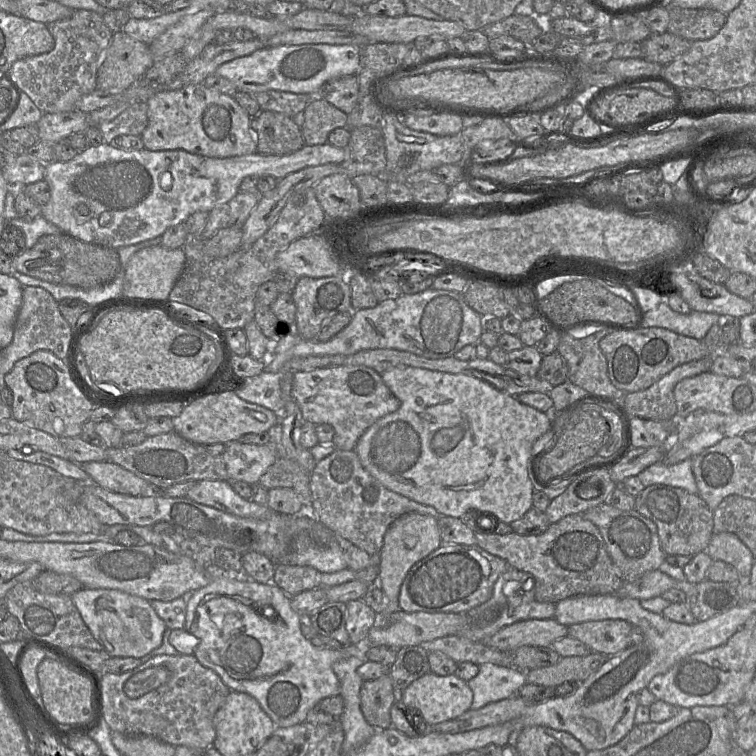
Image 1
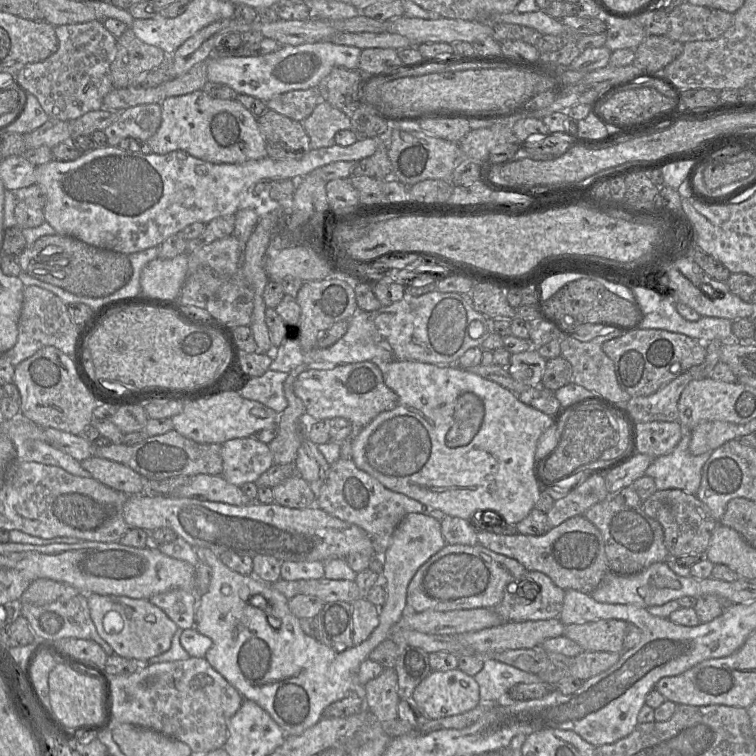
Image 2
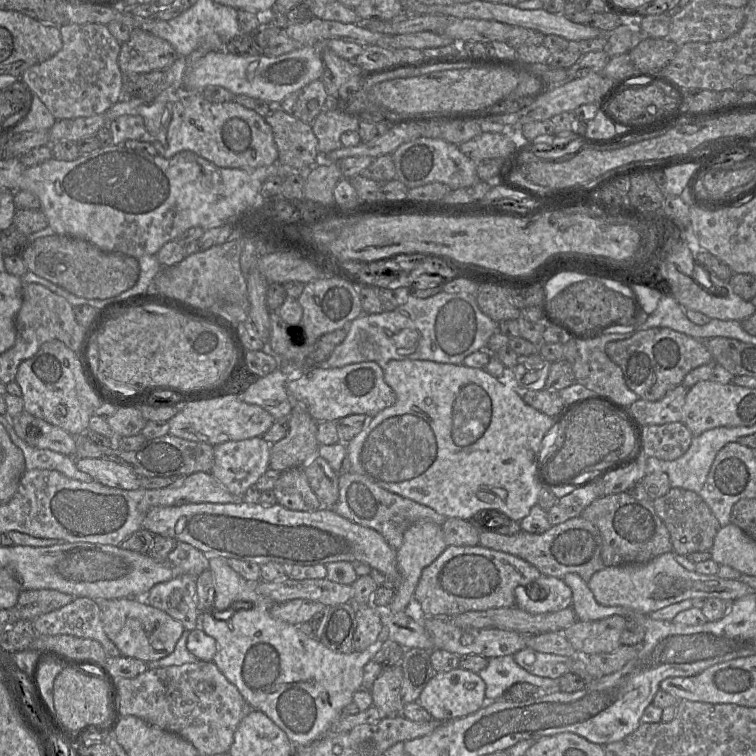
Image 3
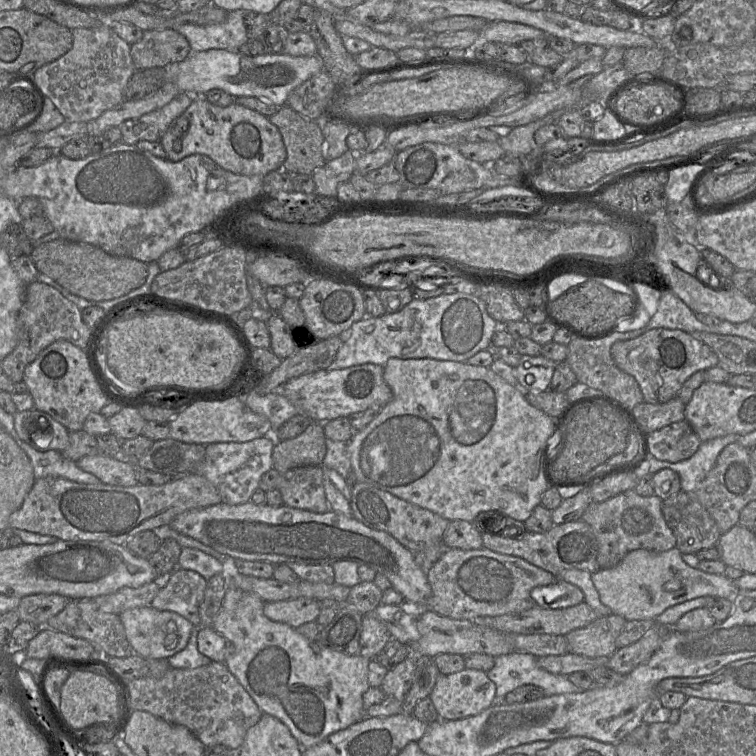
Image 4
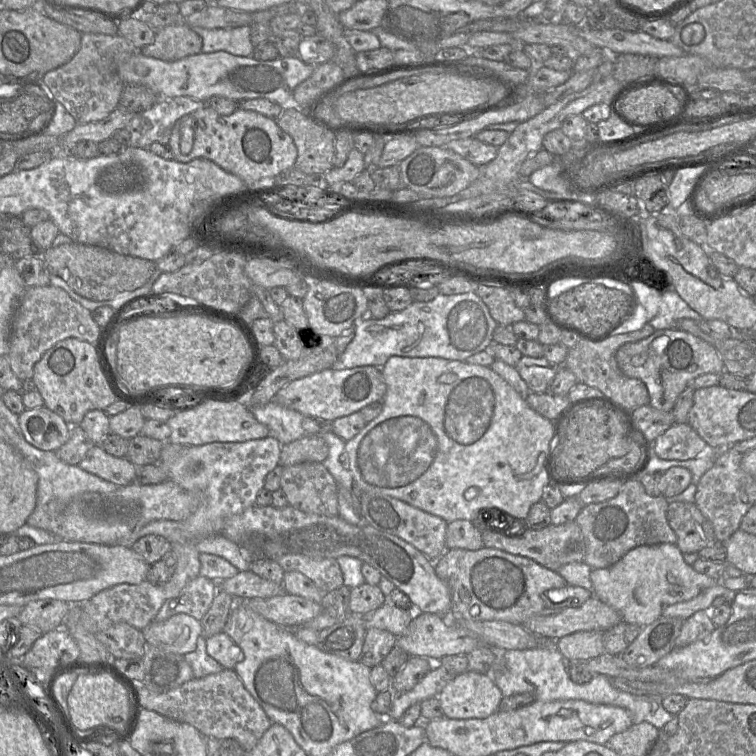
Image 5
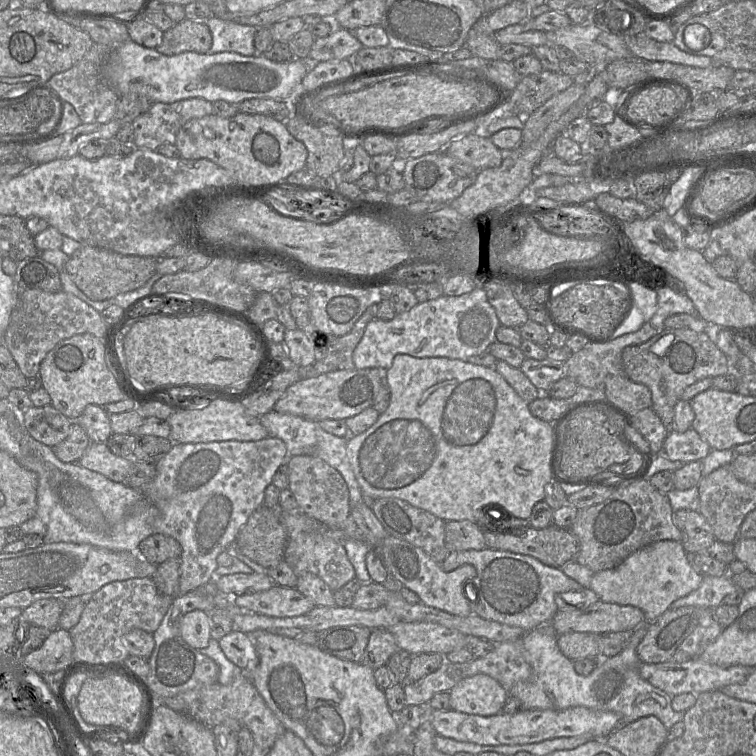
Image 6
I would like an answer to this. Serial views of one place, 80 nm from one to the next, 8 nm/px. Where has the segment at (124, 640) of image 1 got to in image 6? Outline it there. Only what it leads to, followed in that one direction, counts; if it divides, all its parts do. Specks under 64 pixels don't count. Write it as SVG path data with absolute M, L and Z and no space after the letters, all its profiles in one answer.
M201 610L185 614L180 621L180 634L189 646L197 650L206 648L211 639L209 614Z

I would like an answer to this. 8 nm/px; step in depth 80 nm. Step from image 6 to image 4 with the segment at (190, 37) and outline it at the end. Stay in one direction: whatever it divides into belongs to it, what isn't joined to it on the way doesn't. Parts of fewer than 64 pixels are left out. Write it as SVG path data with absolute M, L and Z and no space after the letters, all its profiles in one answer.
M174 29L144 31L142 38L130 46L136 70L163 68L183 61L190 53L188 40Z

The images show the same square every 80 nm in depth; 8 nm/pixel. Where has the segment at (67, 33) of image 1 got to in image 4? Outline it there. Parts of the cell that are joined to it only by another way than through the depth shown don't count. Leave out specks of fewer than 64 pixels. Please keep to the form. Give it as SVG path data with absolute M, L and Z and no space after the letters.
M108 23L71 30L71 49L58 59L38 68L33 74L32 89L49 98L68 121L89 122L124 100L124 90L136 71L130 46Z

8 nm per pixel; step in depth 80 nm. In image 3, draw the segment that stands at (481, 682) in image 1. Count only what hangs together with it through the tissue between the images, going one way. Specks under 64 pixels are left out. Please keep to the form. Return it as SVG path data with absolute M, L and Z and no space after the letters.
M512 655L488 659L487 666L477 674L486 685L486 702L502 699L504 693L517 683L535 685L545 690L547 694L560 691L558 679L540 677L527 672L516 663Z

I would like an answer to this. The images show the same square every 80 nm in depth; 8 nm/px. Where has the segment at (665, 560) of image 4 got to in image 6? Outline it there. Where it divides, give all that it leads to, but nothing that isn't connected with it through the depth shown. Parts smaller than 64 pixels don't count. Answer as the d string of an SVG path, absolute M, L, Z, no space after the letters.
M662 540L647 545L628 556L617 567L593 574L590 588L606 603L631 605L641 609L649 624L670 609L671 604L699 588L703 575L687 560L681 542Z

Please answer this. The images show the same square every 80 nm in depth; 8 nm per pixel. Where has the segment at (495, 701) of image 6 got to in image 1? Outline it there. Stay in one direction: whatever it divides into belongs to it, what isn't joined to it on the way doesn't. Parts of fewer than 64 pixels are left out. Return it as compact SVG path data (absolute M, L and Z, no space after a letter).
M428 672L413 681L397 698L406 706L417 709L424 721L433 726L455 719L470 710L473 701L473 692L467 682L452 674L439 676Z

